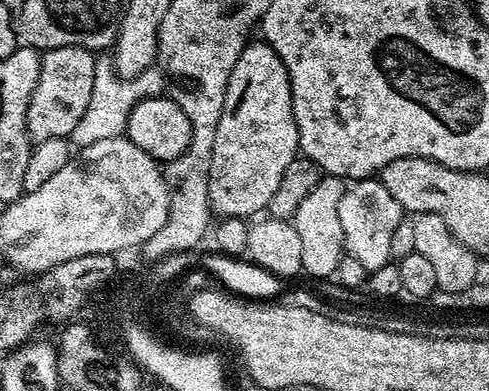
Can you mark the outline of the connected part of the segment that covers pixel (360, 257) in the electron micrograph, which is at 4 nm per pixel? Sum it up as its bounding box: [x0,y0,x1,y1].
[338,177,406,272]

